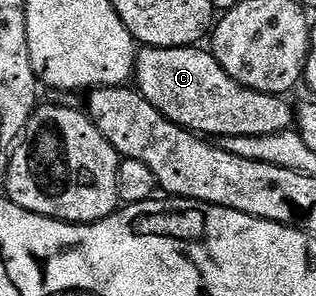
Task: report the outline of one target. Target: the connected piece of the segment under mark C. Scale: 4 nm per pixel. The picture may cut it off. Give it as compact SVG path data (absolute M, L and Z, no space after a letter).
M143 47L138 50L135 59L134 84L138 93L149 101L172 123L193 134L202 135L207 139L218 139L221 137L232 137L233 135L273 135L293 125L293 105L282 96L274 93L262 93L253 91L237 79L233 79L217 63L217 59L206 48L188 47L185 49L152 49Z

